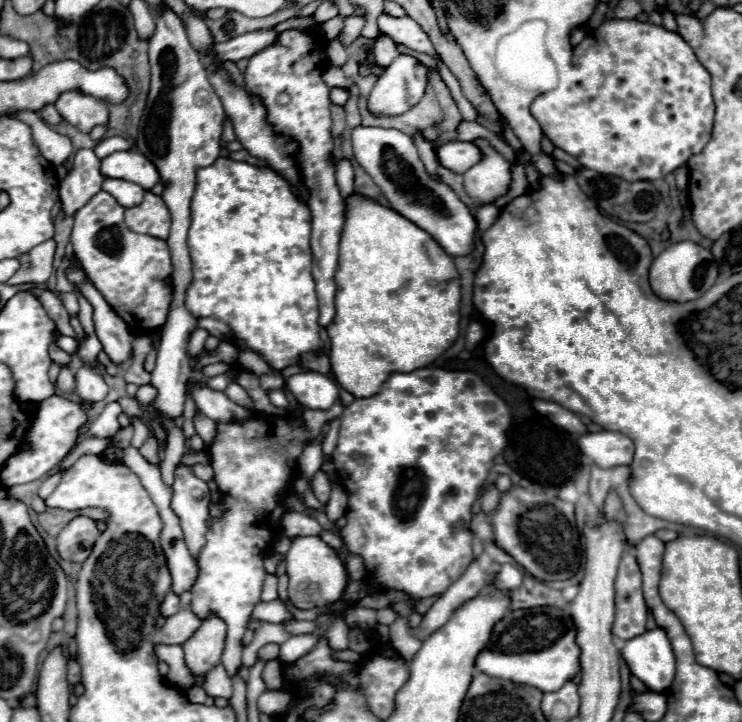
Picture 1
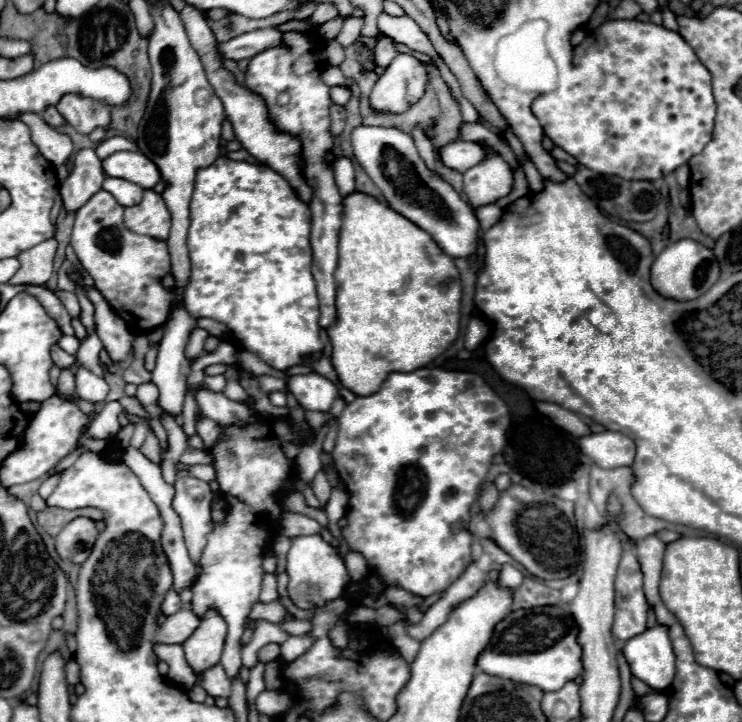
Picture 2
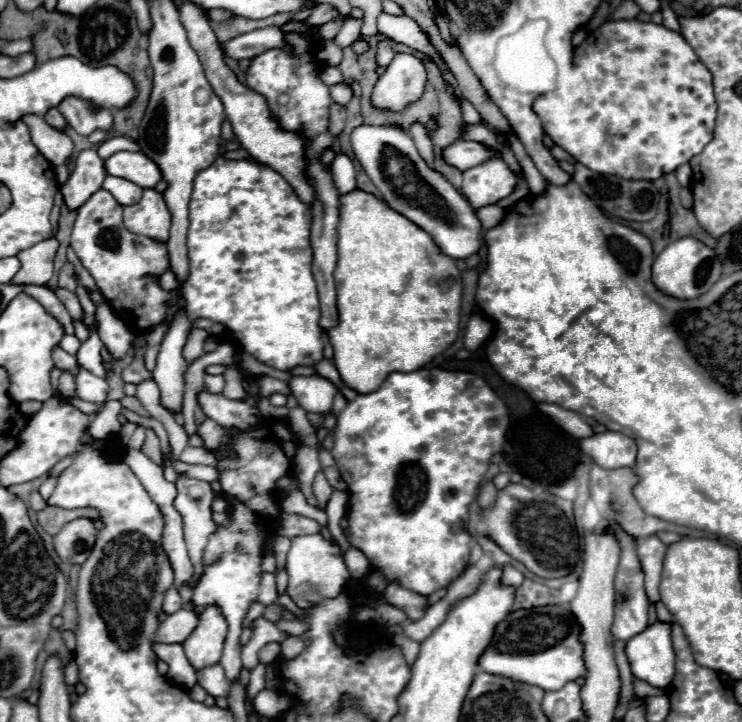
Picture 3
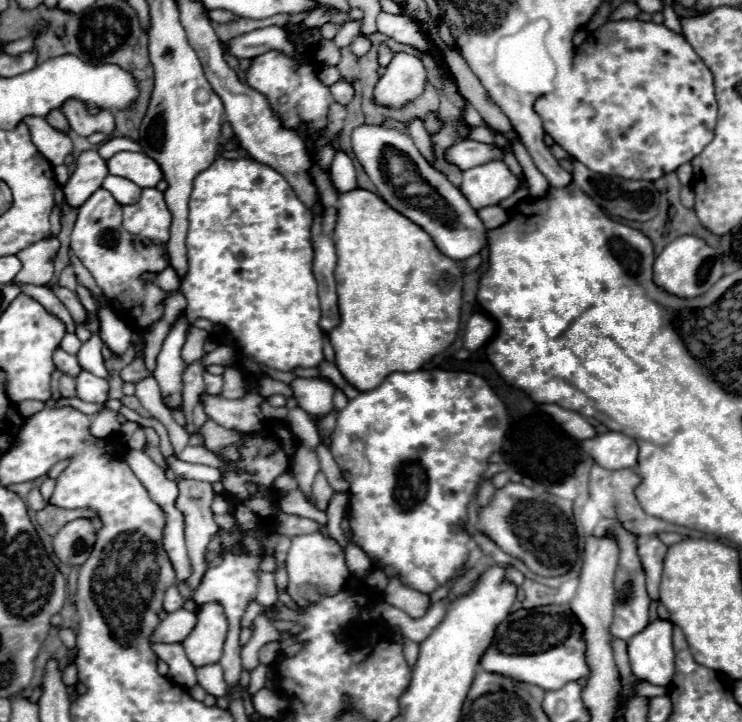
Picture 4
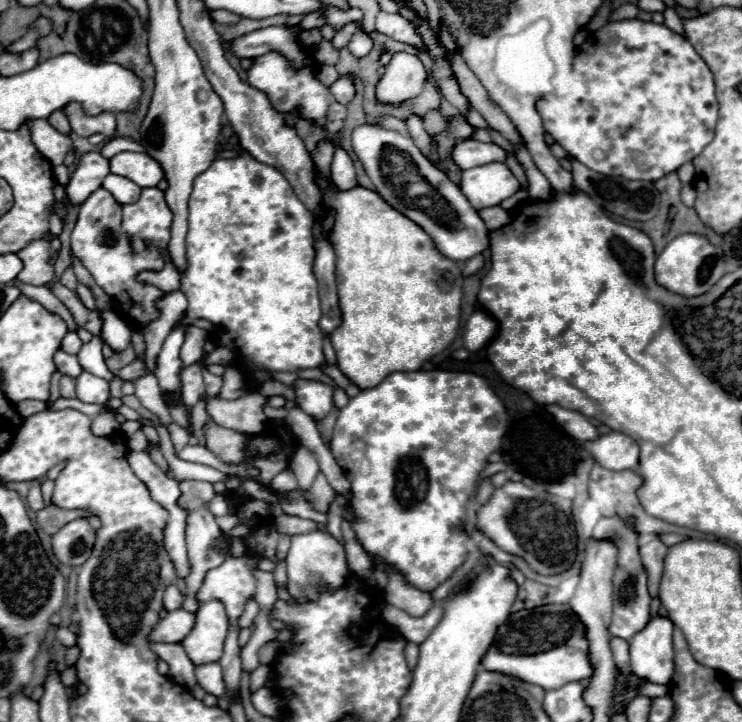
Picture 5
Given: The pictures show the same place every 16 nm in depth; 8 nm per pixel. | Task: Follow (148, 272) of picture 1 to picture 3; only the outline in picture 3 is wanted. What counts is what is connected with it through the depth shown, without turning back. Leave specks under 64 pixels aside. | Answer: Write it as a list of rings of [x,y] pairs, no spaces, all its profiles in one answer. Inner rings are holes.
[[[104,188],[94,192],[78,208],[72,230],[72,250],[96,280],[102,296],[136,334],[144,334],[154,324],[164,320],[170,292],[162,290],[154,276],[160,276],[170,266],[166,244],[158,244],[146,236],[134,236],[128,232],[122,224],[122,206]]]

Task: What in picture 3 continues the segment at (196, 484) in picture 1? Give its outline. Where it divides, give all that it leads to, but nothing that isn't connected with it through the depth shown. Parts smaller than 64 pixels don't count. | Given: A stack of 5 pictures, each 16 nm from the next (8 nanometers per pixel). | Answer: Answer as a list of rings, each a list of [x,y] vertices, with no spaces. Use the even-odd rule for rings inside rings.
[[[178,478],[178,496],[174,500],[176,510],[180,510],[184,518],[184,538],[188,546],[188,556],[194,564],[194,576],[190,588],[194,588],[206,568],[204,564],[204,550],[208,546],[208,538],[216,532],[216,522],[212,520],[210,504],[214,500],[212,486],[202,480],[192,478]]]

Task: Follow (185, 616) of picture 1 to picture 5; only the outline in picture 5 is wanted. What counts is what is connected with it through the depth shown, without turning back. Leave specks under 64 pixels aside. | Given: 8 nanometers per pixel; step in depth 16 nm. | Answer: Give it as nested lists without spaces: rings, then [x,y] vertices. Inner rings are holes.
[[[186,610],[168,612],[164,618],[158,620],[156,628],[152,628],[152,642],[182,642],[186,634],[194,626],[194,614]]]

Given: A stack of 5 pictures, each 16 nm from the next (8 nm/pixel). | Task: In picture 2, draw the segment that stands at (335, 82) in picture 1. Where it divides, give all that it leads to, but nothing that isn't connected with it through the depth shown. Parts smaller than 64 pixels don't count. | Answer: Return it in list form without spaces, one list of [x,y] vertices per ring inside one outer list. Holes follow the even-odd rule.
[[[326,66],[326,68],[322,70],[320,78],[324,80],[326,86],[338,86],[338,84],[346,84],[346,86],[348,86],[348,84],[350,84],[336,66]]]

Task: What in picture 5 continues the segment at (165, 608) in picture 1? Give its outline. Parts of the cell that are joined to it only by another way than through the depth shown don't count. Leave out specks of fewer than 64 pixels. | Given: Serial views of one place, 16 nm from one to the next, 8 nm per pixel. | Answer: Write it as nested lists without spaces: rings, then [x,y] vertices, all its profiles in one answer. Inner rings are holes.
[[[170,584],[170,586],[164,590],[164,608],[170,612],[170,610],[180,608],[180,604],[182,604],[182,592],[178,590],[176,584]]]

